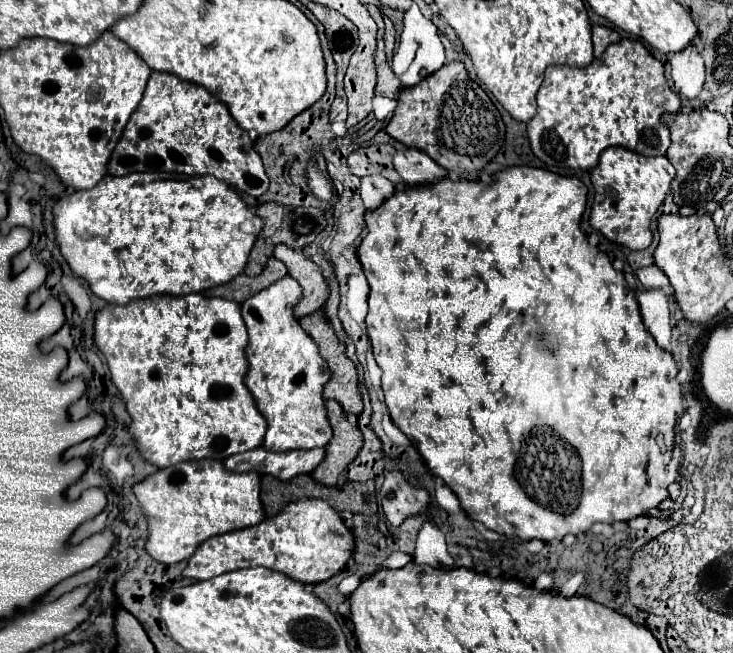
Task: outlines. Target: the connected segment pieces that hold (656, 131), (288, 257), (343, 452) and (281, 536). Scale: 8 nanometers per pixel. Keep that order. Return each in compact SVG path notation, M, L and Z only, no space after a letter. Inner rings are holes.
M621 39L589 67L567 67L551 65L545 69L543 83L537 93L537 115L527 125L527 135L533 153L549 167L571 167L571 169L593 169L599 163L599 153L607 147L621 145L641 155L665 155L669 149L669 129L661 123L661 113L677 113L681 103L679 95L673 93L663 75L663 63L655 59L641 41Z
M285 245L275 247L275 257L287 265L289 275L293 279L297 279L297 283L303 287L303 299L295 307L295 317L301 319L301 317L321 309L329 297L329 285L321 273L321 269L307 255L299 253L291 247L285 247Z
M327 401L327 417L333 427L333 439L325 447L325 451L327 451L325 463L321 463L321 467L317 467L317 471L313 471L313 477L315 477L315 481L319 481L323 485L337 485L345 467L357 457L357 451L363 447L363 433L359 431L359 427L355 423L351 423L347 419L343 407L337 401Z
M301 499L289 503L279 515L269 517L259 525L207 539L189 559L183 575L205 581L225 571L261 565L285 573L295 581L317 585L343 571L353 555L353 549L353 531L329 503L319 499Z

